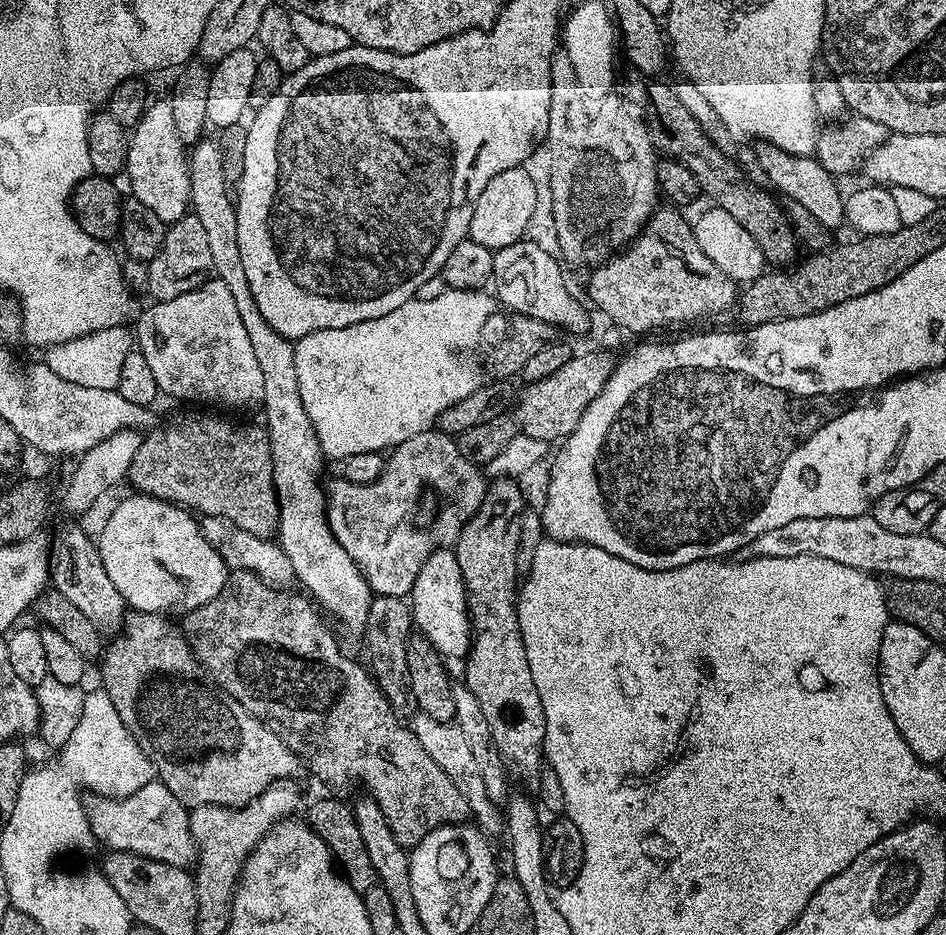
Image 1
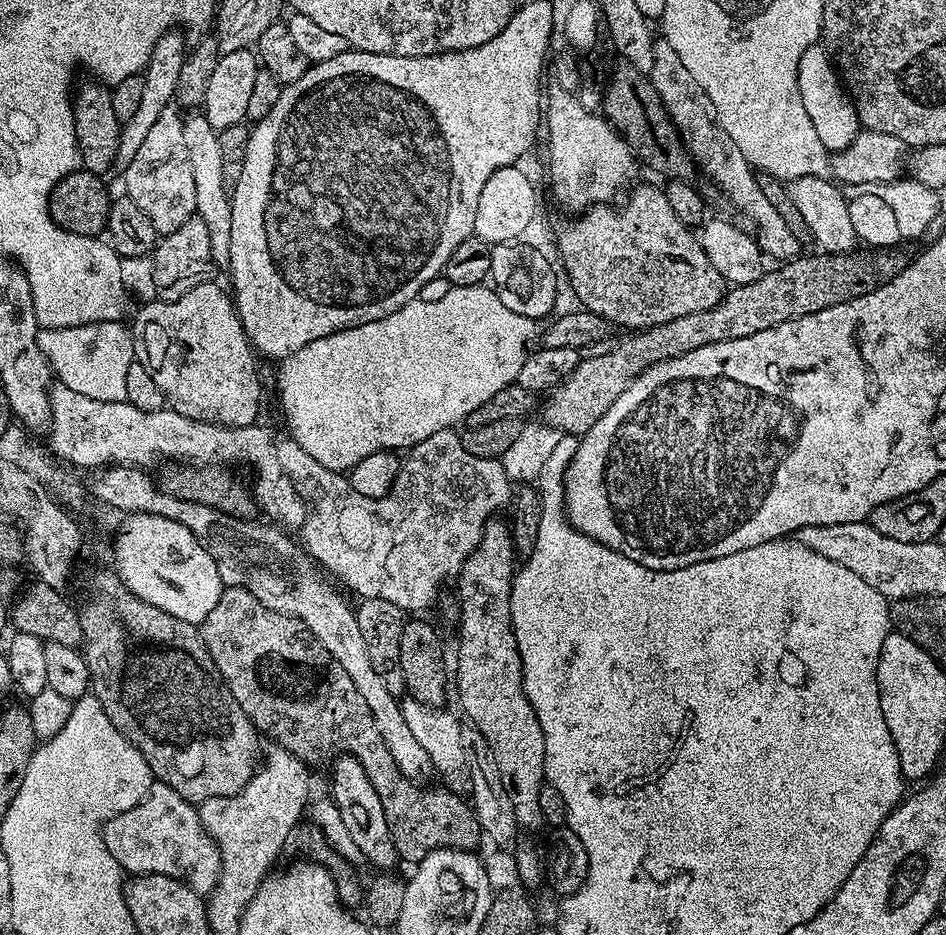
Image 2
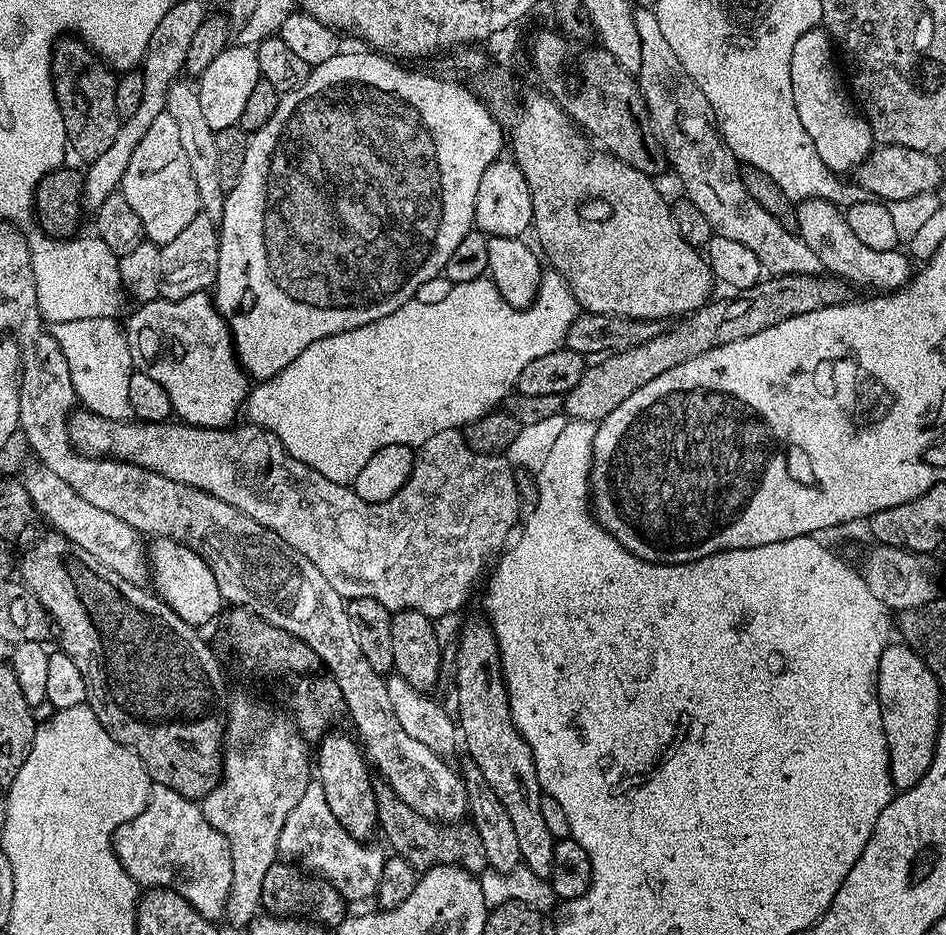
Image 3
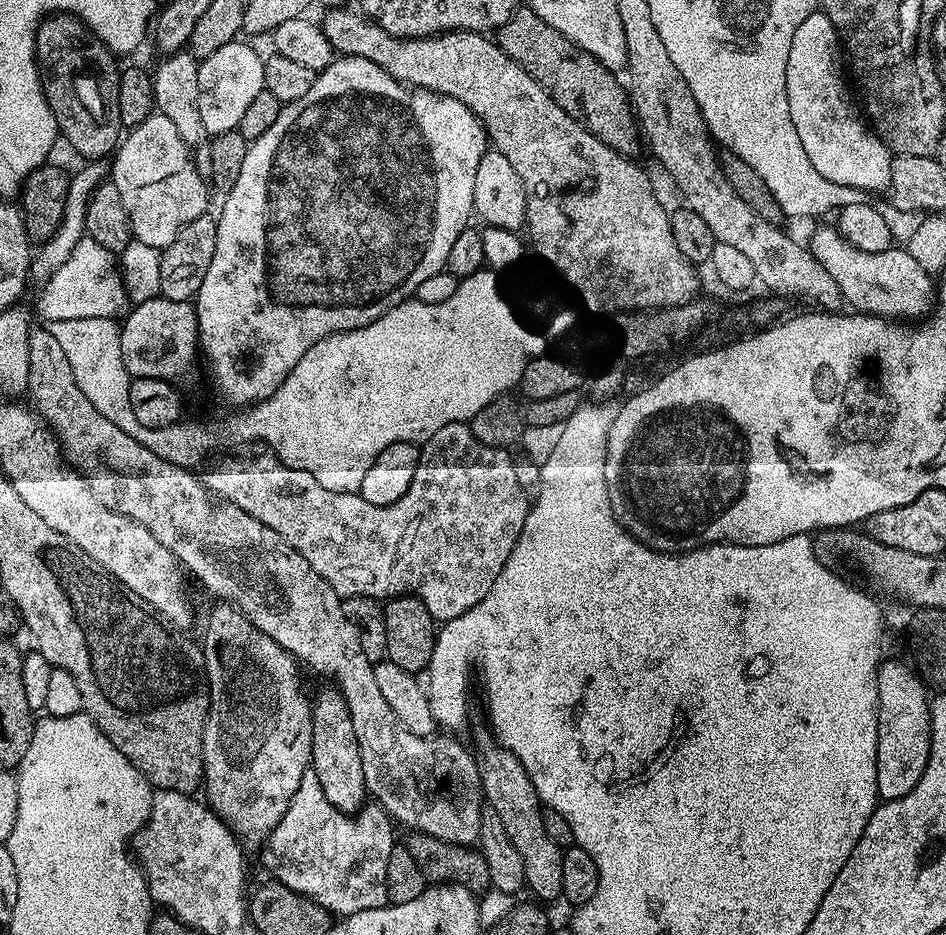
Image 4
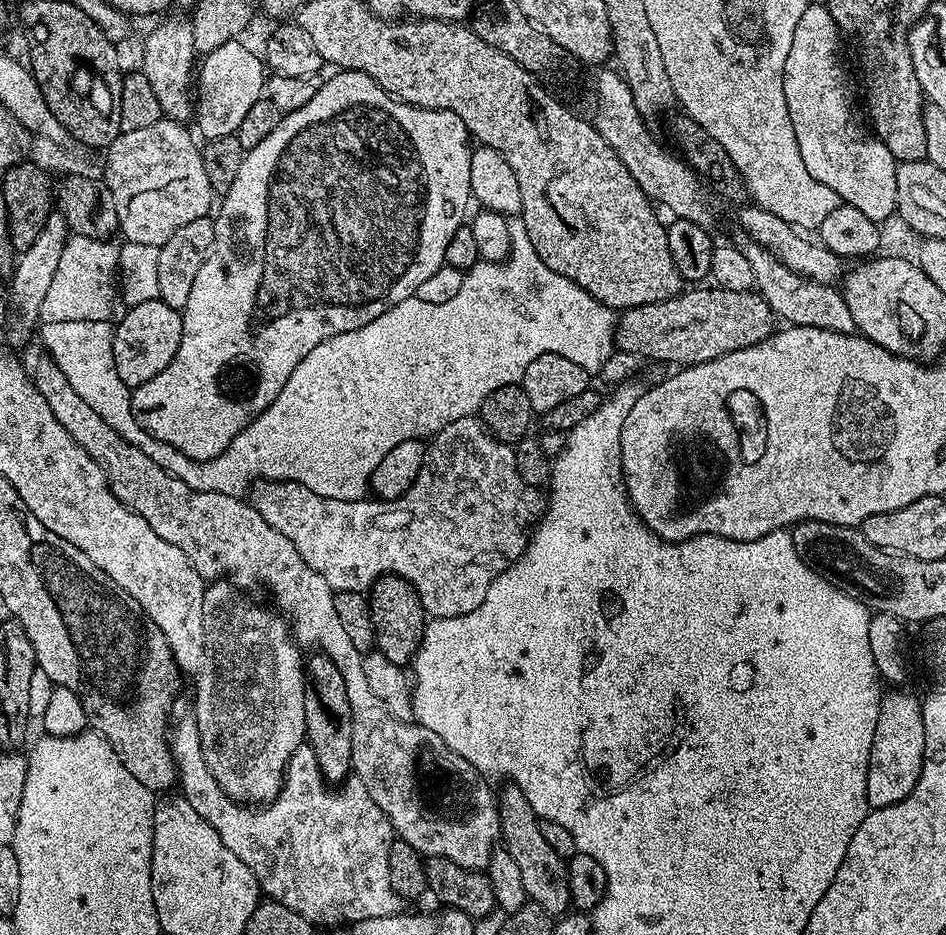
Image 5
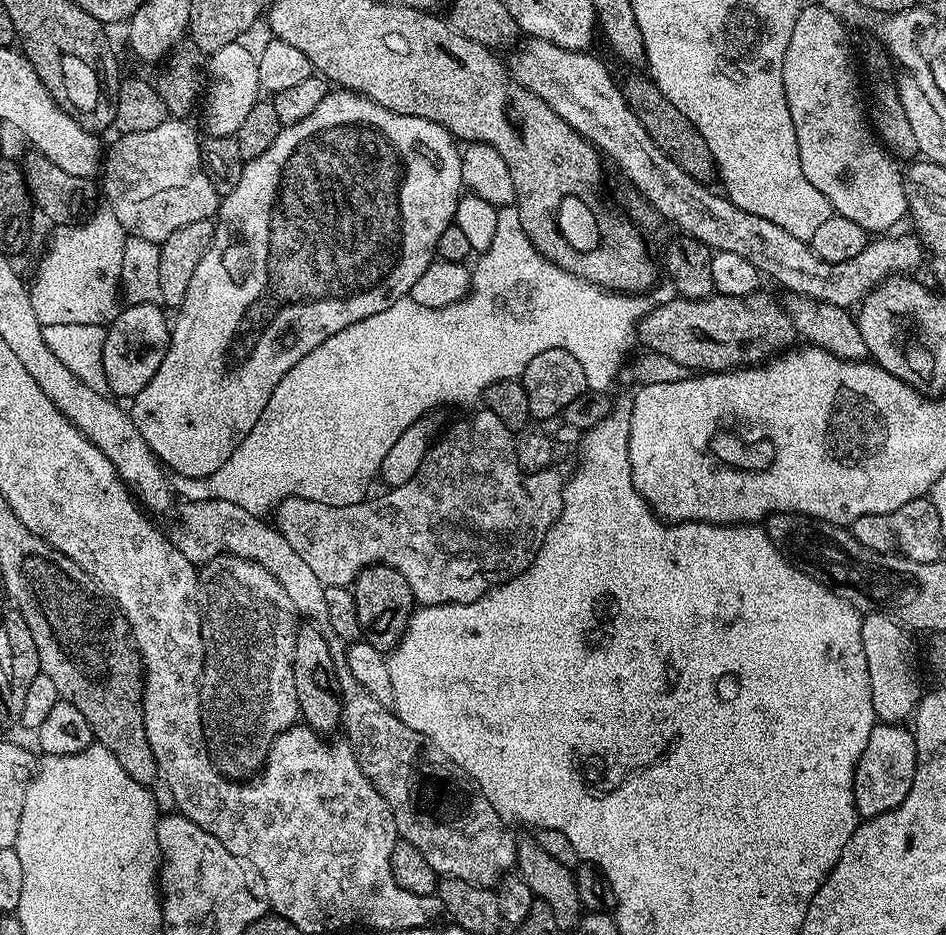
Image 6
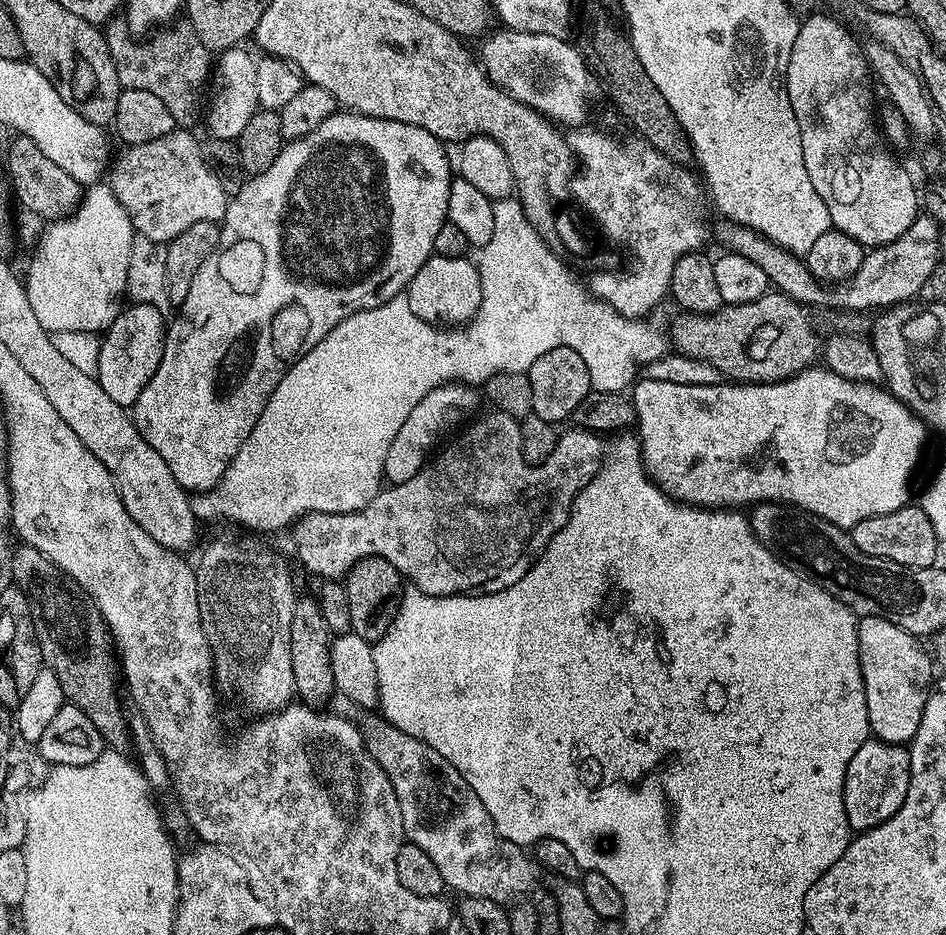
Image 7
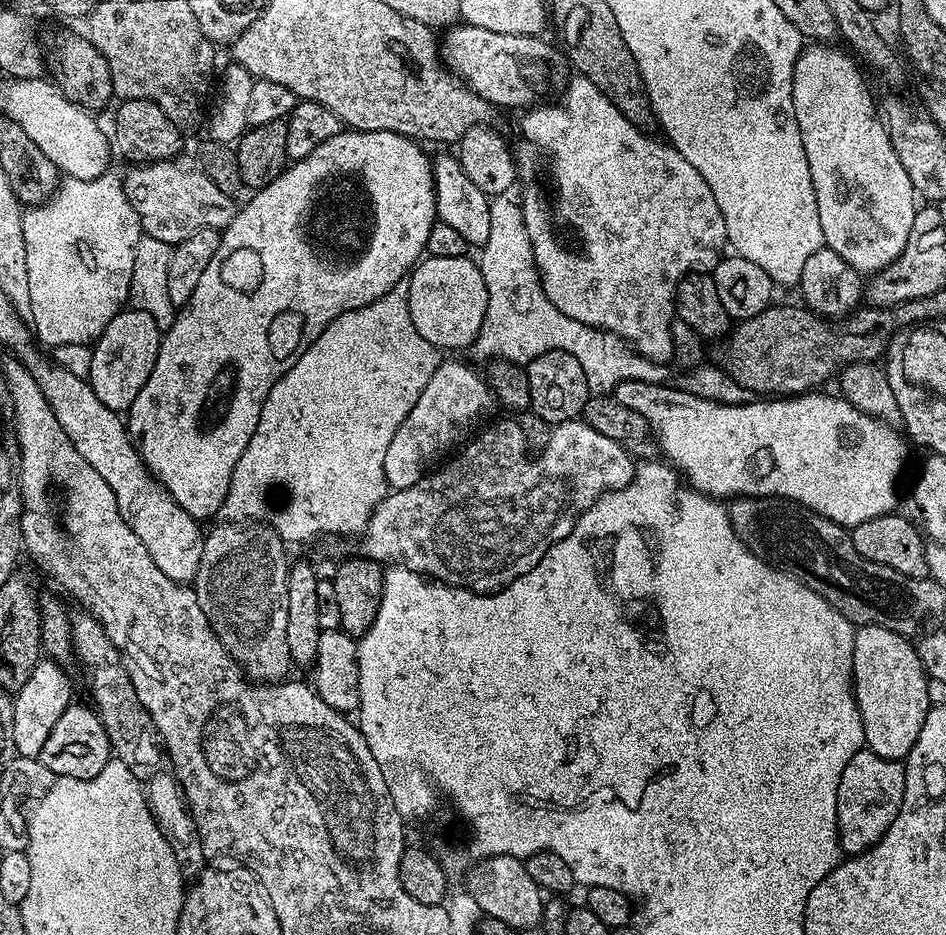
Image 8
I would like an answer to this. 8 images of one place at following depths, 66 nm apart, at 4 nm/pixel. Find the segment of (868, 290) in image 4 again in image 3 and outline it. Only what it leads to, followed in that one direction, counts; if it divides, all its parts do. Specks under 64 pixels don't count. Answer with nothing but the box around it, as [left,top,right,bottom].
[796,200,910,294]

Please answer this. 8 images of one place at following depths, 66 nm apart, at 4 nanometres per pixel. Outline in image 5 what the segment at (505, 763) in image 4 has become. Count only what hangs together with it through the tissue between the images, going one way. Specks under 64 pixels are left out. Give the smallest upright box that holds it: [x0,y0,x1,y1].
[498,786,572,918]

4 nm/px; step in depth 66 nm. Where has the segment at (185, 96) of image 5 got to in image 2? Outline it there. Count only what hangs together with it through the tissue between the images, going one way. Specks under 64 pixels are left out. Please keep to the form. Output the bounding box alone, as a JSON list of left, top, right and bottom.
[182,110,232,268]

